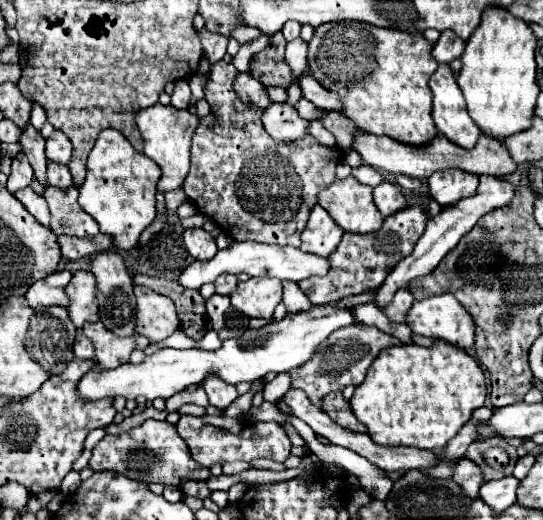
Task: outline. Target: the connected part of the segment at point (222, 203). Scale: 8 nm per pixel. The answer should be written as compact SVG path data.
M223 59L211 67L205 87L211 113L201 119L193 135L191 169L183 191L235 241L299 247L317 193L337 179L335 169L343 153L321 145L313 135L287 145L271 139L261 125L261 109L245 107L233 91L235 75L237 69Z

